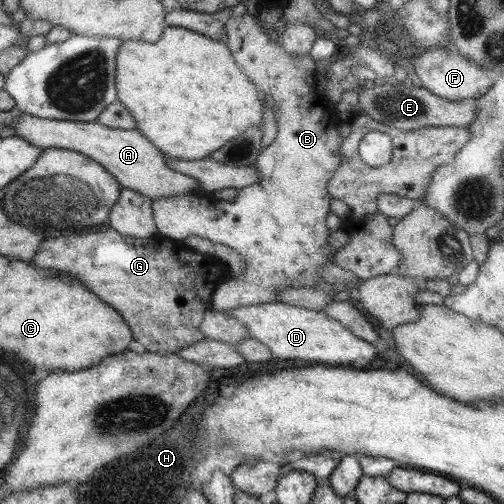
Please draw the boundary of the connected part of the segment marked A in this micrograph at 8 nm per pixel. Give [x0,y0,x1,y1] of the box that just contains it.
[10,114,203,198]

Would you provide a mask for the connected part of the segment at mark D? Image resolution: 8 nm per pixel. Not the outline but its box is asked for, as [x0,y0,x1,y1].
[221,301,375,364]

